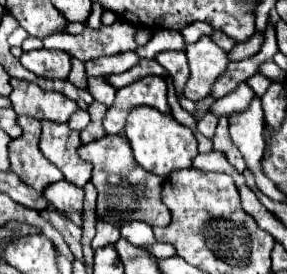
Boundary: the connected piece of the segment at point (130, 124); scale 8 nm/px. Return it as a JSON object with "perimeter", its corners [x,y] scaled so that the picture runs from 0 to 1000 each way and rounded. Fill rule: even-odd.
{"perimeter":[[[474,391],[453,405],[432,464],[432,493],[453,507],[467,580],[523,631],[544,631],[557,646],[592,639],[592,624],[627,609],[662,609],[676,566],[690,566],[690,515],[676,485],[627,456],[599,420],[564,420],[557,405],[537,405],[537,391]]]}

